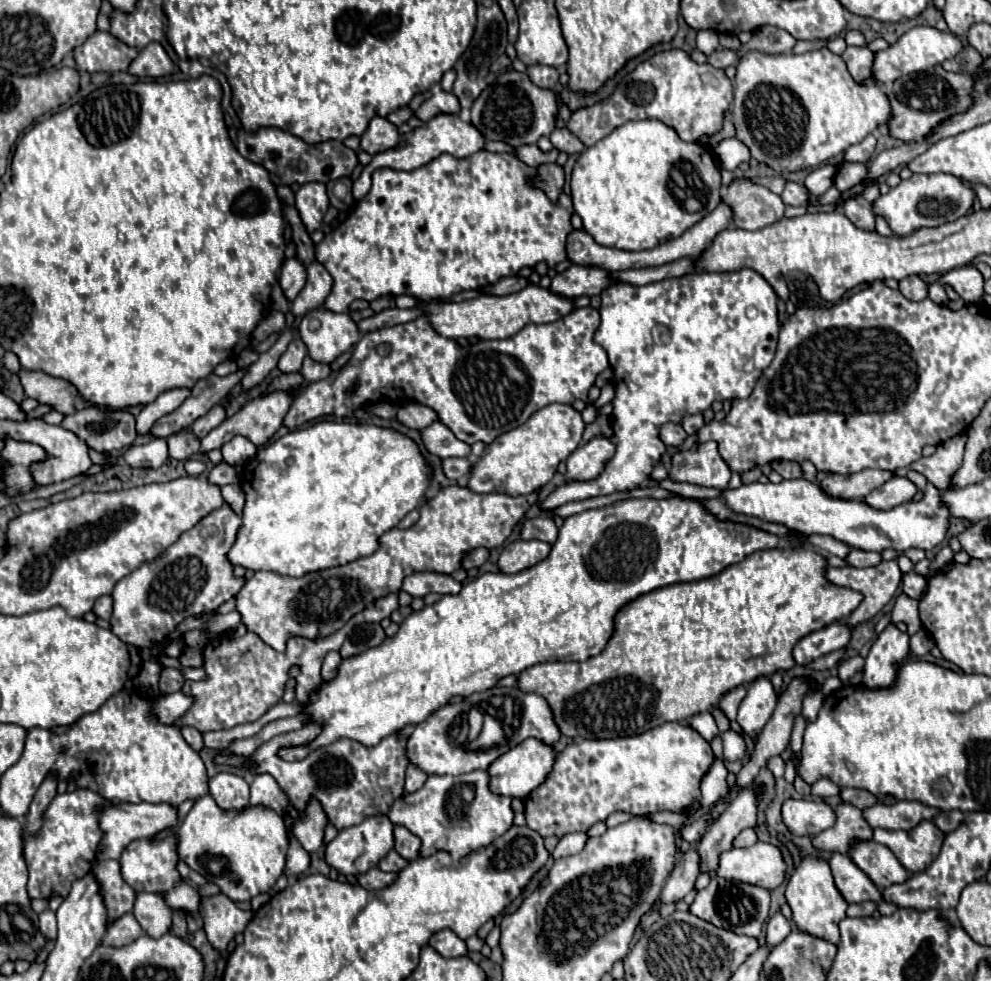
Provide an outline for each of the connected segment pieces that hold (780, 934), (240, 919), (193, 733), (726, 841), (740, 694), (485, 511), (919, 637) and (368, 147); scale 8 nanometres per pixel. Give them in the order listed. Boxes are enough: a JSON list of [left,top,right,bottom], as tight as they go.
[[767,911,791,947],[201,893,253,959],[181,727,203,751],[697,789,757,873],[719,685,747,721],[235,485,539,653],[910,629,934,657],[361,117,399,155]]

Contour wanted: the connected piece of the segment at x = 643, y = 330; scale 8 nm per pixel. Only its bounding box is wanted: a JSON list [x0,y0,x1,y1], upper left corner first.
[539,269,779,511]

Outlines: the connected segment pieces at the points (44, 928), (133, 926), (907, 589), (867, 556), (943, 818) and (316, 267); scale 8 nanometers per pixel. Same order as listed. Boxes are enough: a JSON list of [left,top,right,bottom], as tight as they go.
[[39,909,57,939],[103,913,145,947],[903,571,927,599],[847,549,881,567],[933,811,963,835],[291,261,333,317]]

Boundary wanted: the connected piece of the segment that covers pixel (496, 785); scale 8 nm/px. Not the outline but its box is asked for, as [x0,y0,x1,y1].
[489,737,557,799]

